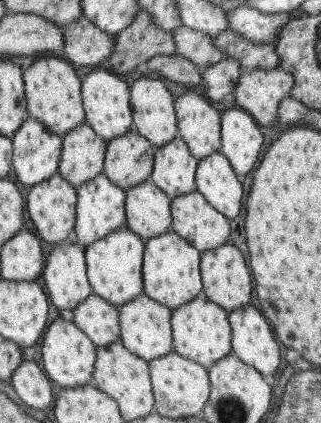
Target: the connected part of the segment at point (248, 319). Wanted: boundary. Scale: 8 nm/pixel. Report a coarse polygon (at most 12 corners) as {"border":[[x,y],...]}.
{"border":[[254,306],[233,310],[232,352],[263,376],[282,354]]}

